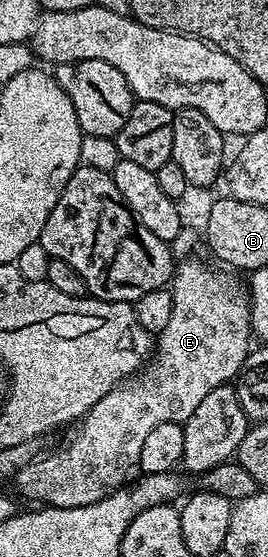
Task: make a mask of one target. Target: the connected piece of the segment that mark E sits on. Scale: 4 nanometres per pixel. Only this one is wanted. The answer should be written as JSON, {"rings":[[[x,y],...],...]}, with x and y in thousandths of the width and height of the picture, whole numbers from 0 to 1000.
{"rings":[[[679,470],[660,472],[642,501],[642,519],[634,530],[649,540],[642,553],[642,567],[627,573],[627,583],[582,601],[582,619],[567,628],[567,641],[534,655],[511,671],[470,680],[466,686],[429,693],[418,704],[403,704],[403,711],[388,711],[373,718],[358,718],[347,732],[317,743],[287,759],[276,781],[250,794],[220,797],[205,808],[175,806],[168,813],[104,831],[90,840],[75,840],[75,847],[60,855],[67,865],[67,880],[82,887],[127,887],[131,903],[168,905],[172,908],[220,908],[224,912],[313,912],[328,905],[358,905],[373,898],[388,898],[429,880],[444,878],[489,856],[485,842],[496,846],[515,833],[522,819],[522,803],[537,799],[537,790],[552,783],[552,776],[567,776],[567,768],[582,768],[582,761],[627,761],[631,758],[687,759],[701,754],[701,747],[716,747],[716,740],[731,740],[731,731],[746,725],[746,718],[761,718],[761,711],[776,711],[776,704],[791,704],[791,697],[821,697],[825,693],[869,688],[888,677],[896,661],[910,654],[922,636],[940,627],[940,598],[933,591],[933,537],[922,522],[873,499],[854,499],[825,483],[795,485],[784,478],[765,478],[754,470]]]}

